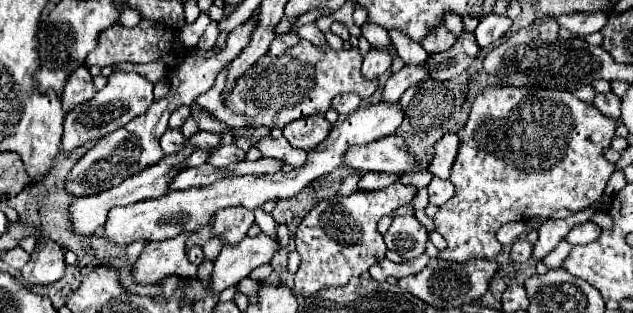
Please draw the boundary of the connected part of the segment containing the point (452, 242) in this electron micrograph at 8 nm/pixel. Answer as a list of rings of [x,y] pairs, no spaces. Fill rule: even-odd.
[[[491,86],[491,88],[485,88],[481,94],[477,94],[465,126],[457,132],[461,144],[459,144],[459,152],[457,152],[457,158],[453,162],[451,176],[449,176],[449,180],[455,186],[455,194],[453,194],[453,198],[447,204],[443,204],[439,208],[439,212],[433,218],[435,220],[435,230],[447,240],[447,250],[441,252],[439,258],[455,260],[455,262],[465,262],[469,258],[487,258],[487,260],[491,260],[491,258],[495,258],[501,252],[501,244],[497,242],[495,232],[503,224],[507,224],[507,222],[521,222],[521,220],[529,220],[529,218],[535,218],[535,216],[551,218],[561,208],[569,208],[573,212],[579,212],[581,208],[589,208],[591,204],[595,204],[603,196],[605,184],[607,184],[609,176],[615,170],[615,166],[611,162],[607,162],[605,156],[603,156],[603,150],[609,148],[611,146],[611,140],[615,138],[615,128],[617,128],[617,120],[615,118],[609,118],[609,116],[601,114],[593,104],[587,104],[587,102],[575,98],[571,92],[565,92],[565,90],[513,88],[513,86],[499,86],[499,88]]]

